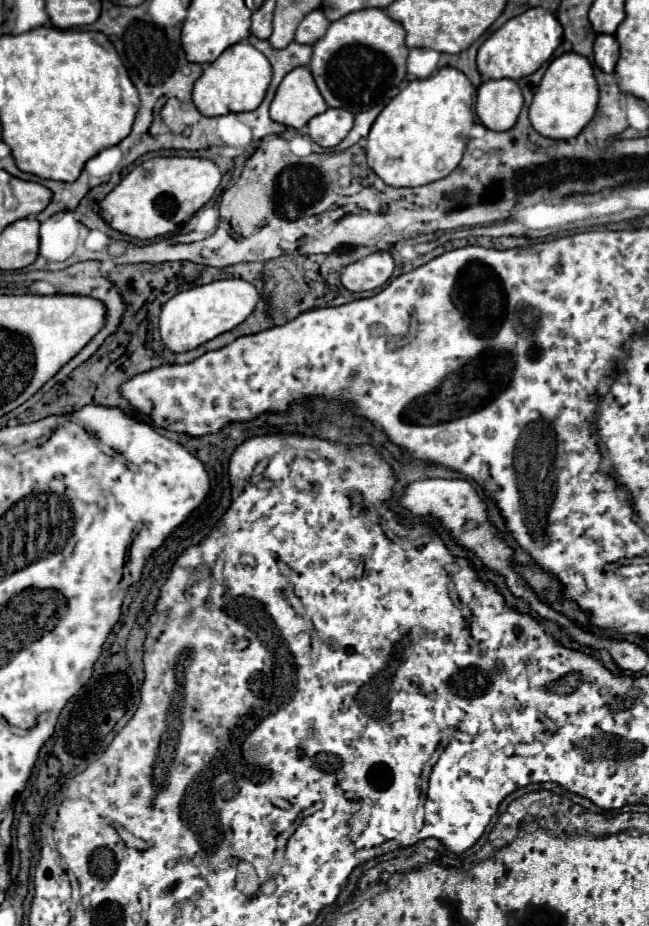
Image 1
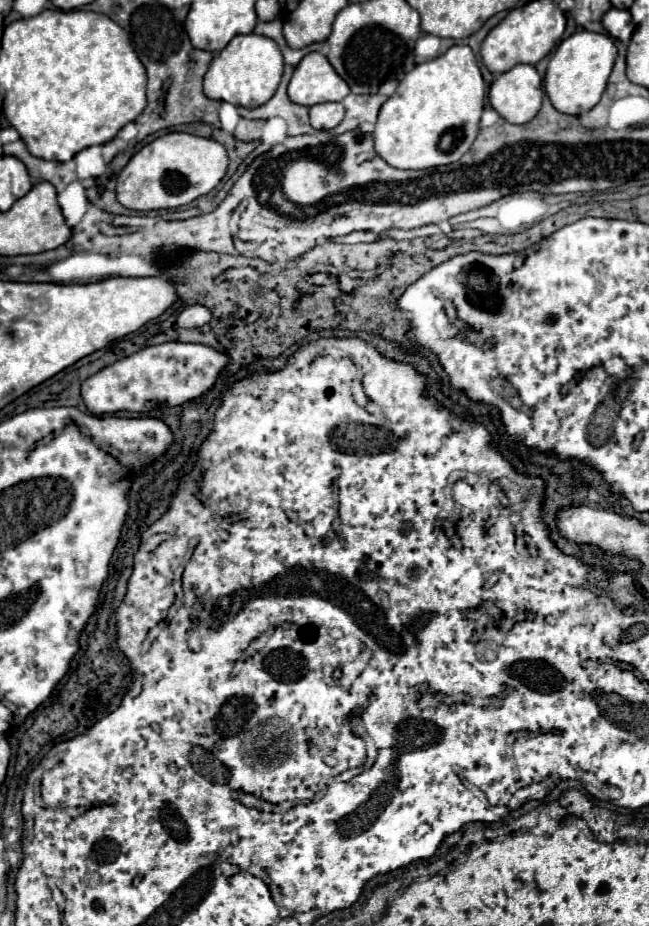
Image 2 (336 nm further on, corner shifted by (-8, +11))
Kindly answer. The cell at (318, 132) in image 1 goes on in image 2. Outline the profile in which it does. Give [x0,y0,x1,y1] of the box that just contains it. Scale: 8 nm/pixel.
[311,102,345,130]

